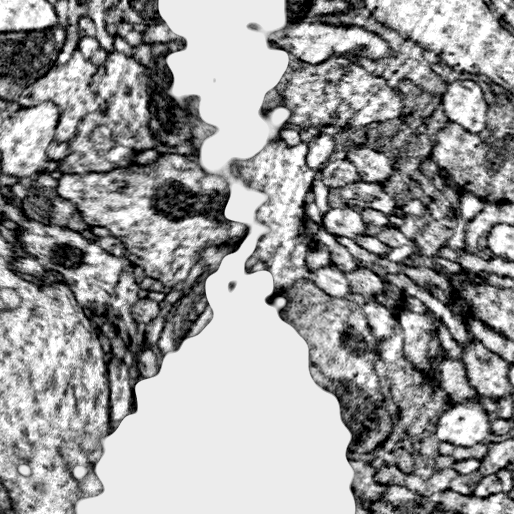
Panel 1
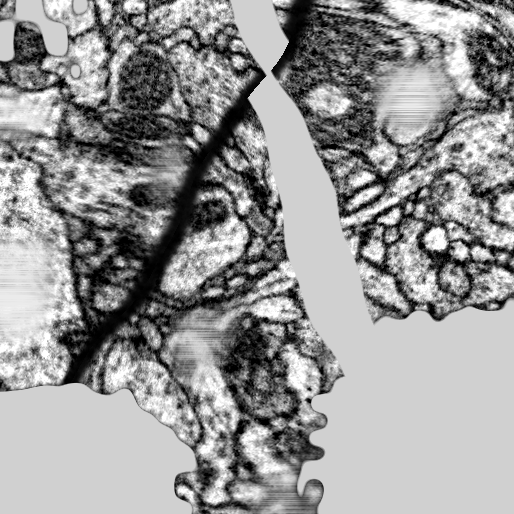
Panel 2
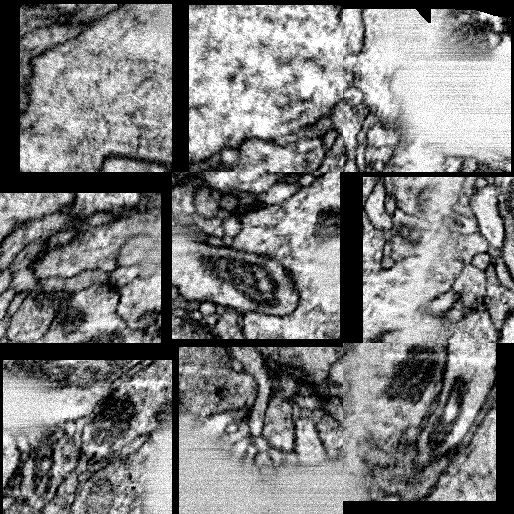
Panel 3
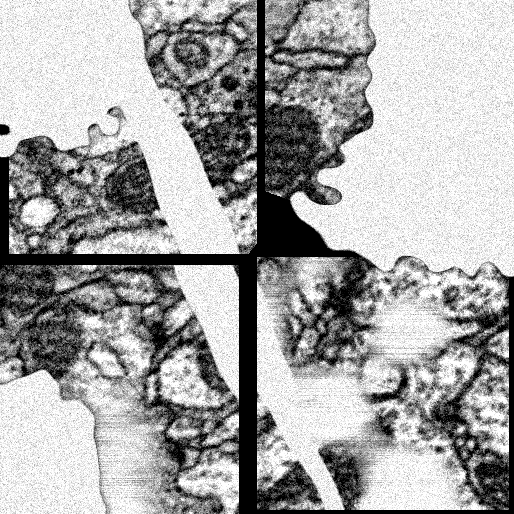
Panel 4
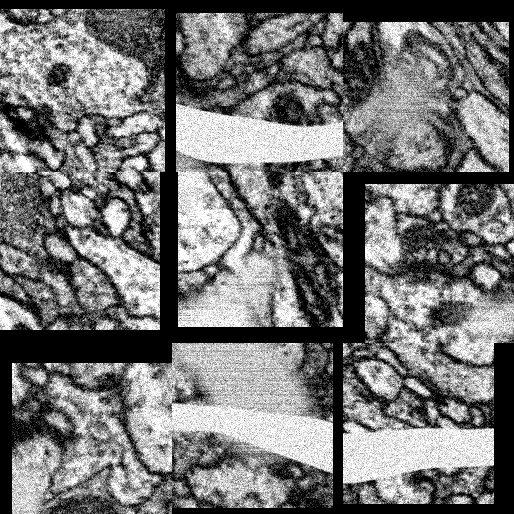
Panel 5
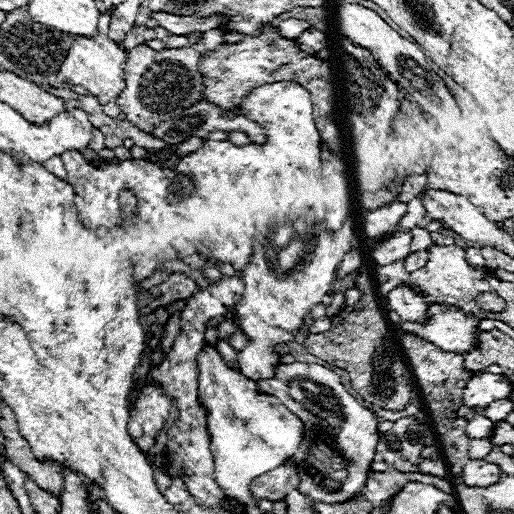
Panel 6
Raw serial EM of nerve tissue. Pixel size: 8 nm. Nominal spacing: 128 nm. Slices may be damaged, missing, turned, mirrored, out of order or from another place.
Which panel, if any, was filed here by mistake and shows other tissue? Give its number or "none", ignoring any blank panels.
none

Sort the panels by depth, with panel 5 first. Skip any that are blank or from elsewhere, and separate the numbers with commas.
5, 2, 6, 3, 1, 4

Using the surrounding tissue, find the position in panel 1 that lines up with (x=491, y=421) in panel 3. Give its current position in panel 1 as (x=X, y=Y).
(x=381, y=10)

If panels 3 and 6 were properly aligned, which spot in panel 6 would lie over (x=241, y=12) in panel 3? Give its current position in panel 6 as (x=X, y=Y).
(x=0, y=302)

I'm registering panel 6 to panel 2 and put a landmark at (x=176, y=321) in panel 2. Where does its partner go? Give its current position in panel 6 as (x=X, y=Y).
(x=279, y=349)

